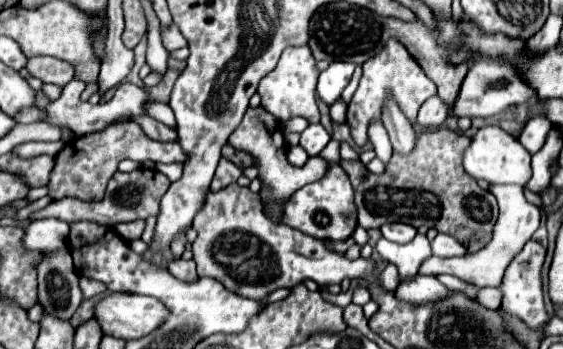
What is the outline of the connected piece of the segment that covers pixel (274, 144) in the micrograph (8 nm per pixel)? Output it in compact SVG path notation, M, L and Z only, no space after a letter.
M250 106L246 110L244 120L234 130L234 134L228 138L228 144L236 150L248 152L254 158L254 168L258 170L258 178L262 182L260 198L262 198L262 204L264 204L264 214L272 222L278 222L278 224L282 224L284 204L292 198L292 194L298 192L302 186L322 178L322 174L326 172L326 166L328 166L326 160L308 160L302 168L292 166L286 160L286 142L284 142L282 130L280 130L280 122L274 114L264 110L264 106L256 106L256 108Z

